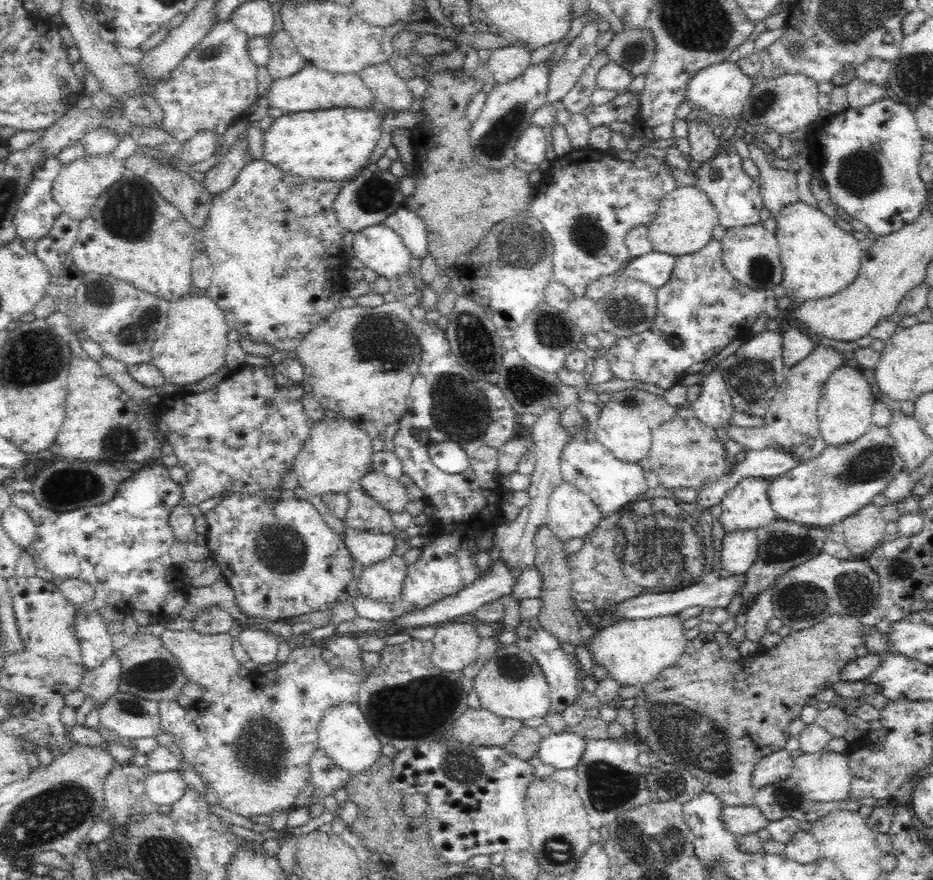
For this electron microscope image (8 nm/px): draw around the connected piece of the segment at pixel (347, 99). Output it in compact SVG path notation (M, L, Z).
M308 62L297 74L272 82L265 97L270 107L284 113L328 108L370 108L374 102L374 93L359 75L333 74Z

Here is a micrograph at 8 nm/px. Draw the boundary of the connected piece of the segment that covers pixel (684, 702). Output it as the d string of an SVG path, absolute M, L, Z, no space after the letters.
M852 614L828 616L828 618L824 619L824 622L814 624L810 628L790 632L775 647L770 649L764 648L753 657L740 657L735 661L726 661L722 657L718 643L714 639L714 633L699 633L698 636L686 643L684 652L676 661L676 664L664 668L652 682L643 685L643 696L638 696L635 699L635 707L632 709L635 717L634 734L639 736L641 743L648 745L652 753L659 756L661 762L679 765L684 769L688 769L688 772L704 785L704 792L716 795L722 803L730 806L754 805L756 790L752 787L752 774L756 763L760 762L760 759L763 759L765 756L784 749L784 745L791 736L790 729L788 729L789 724L800 716L802 707L806 706L806 700L814 697L822 690L832 688L834 683L840 681L842 668L858 658L856 647L864 645L864 630L866 628L858 621L858 617L859 615Z

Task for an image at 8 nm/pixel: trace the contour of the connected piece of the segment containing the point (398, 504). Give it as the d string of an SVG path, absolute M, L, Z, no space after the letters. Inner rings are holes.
M370 470L359 481L359 484L368 495L391 513L404 511L410 502L407 486L398 478L391 478L386 474L374 473Z

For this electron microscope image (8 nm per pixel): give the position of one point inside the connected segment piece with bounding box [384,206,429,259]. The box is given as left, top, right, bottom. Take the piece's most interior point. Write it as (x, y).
(411, 227)

